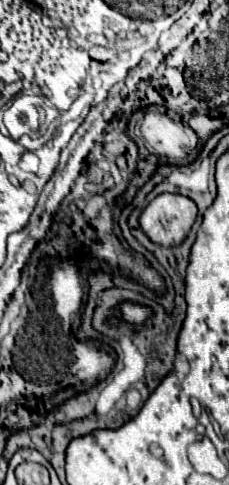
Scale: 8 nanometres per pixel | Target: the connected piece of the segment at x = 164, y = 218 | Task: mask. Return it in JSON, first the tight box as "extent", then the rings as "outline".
{"extent":[140,193,196,245],"outline":[[[162,193],[140,215],[140,227],[160,245],[178,245],[196,219],[196,203],[184,195]]]}

